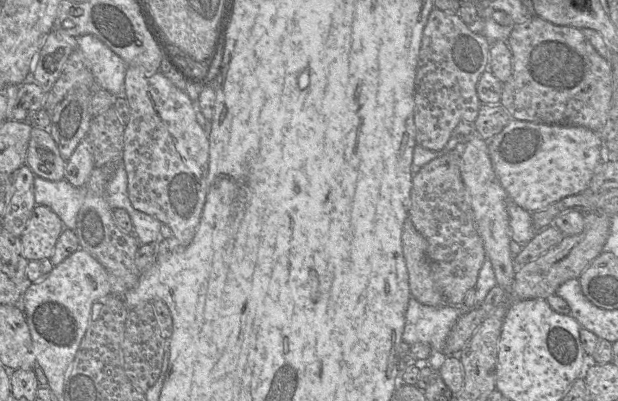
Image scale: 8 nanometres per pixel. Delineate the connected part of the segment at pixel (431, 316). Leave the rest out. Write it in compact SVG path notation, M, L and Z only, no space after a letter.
M411 296L406 310L402 341L410 345L426 343L434 352L443 352L452 327L467 310L469 309L450 304L427 306Z

